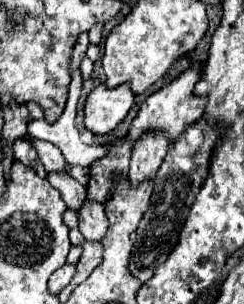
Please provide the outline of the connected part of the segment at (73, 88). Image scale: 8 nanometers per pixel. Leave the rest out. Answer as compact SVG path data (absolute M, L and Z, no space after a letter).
M73 72L73 80L69 84L69 98L63 108L63 114L55 122L47 120L33 120L29 124L29 134L39 140L47 140L61 148L63 156L71 166L89 166L95 160L107 154L107 146L89 146L79 138L75 128L75 106L81 92L81 72Z

